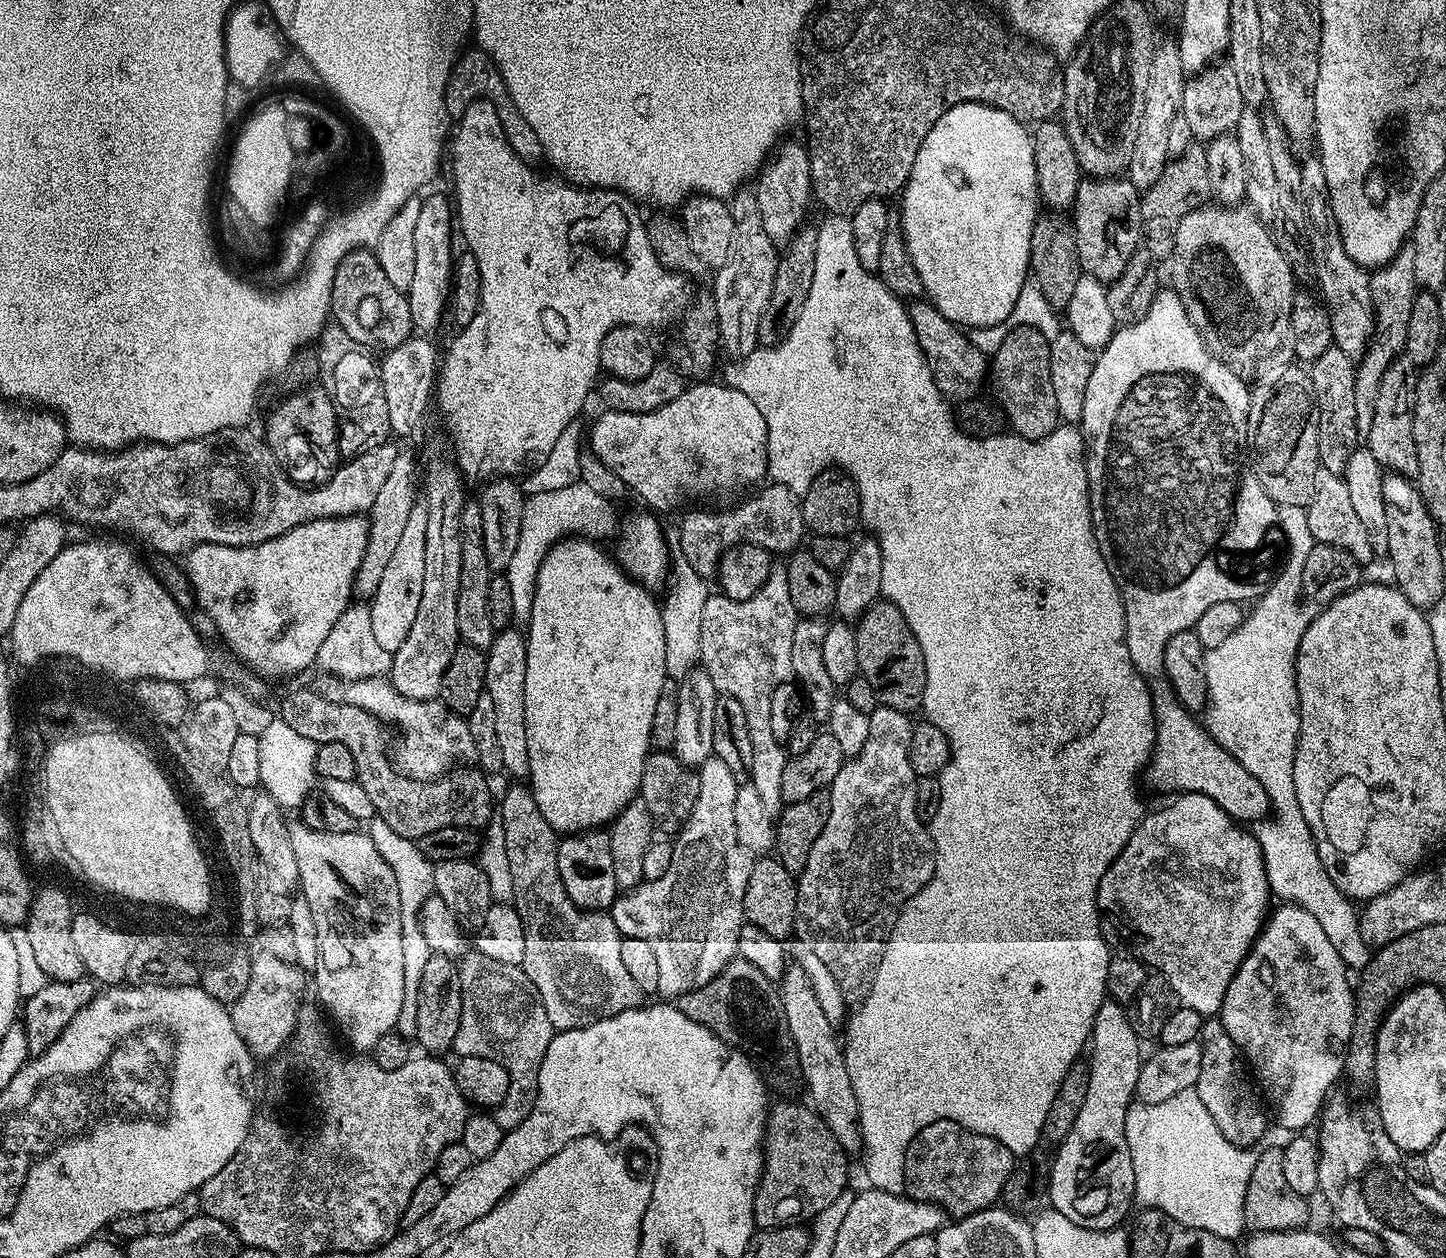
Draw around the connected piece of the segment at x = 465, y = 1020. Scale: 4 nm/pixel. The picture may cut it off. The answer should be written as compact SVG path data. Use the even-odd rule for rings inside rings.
M479 954L465 955L459 961L460 989L462 990L462 1018L458 1026L458 1038L452 1044L460 1044L455 1053L457 1057L481 1056L498 1062L510 1074L510 1090L506 1090L506 1098L494 1109L498 1126L505 1130L517 1128L526 1118L530 1118L530 1110L534 1110L534 1102L538 1098L538 1070L542 1070L542 1058L546 1058L546 1046L550 1046L554 1029L546 1014L546 1006L542 1006L542 998L538 990L534 990L534 982L524 973L523 967L515 964L500 964L489 956Z

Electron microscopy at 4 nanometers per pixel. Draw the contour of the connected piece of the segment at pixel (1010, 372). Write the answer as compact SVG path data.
M1022 326L1006 336L990 360L990 386L991 382L993 390L996 391L995 403L1006 417L1010 428L1012 424L1011 431L1015 435L1027 440L1041 440L1050 435L1054 429L1061 427L1058 402L1054 398L1054 385L1050 383L1050 342L1038 330Z

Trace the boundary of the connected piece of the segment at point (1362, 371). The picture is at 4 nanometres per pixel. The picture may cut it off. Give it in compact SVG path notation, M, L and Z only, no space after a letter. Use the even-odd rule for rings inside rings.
M1411 242L1405 243L1400 253L1389 264L1383 264L1371 273L1370 290L1376 323L1372 330L1372 339L1368 341L1364 355L1355 365L1354 410L1358 410L1358 434L1361 438L1368 437L1370 422L1374 422L1374 398L1378 398L1378 382L1404 350L1406 330L1410 323L1410 309L1414 306L1414 298L1418 291L1414 278L1414 246Z

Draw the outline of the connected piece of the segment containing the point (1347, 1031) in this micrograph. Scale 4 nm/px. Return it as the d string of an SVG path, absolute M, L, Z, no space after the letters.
M1284 902L1279 906L1281 908L1271 909L1260 929L1260 935L1234 974L1218 1019L1226 1034L1240 1049L1243 1059L1250 1065L1274 1112L1276 1107L1281 1126L1289 1128L1289 1133L1296 1134L1317 1123L1324 1101L1335 1089L1332 1087L1336 1079L1341 1079L1344 1053L1354 1026L1356 1002L1353 985L1348 985L1349 969L1338 950L1330 946L1330 938L1326 938L1318 921L1297 904Z

